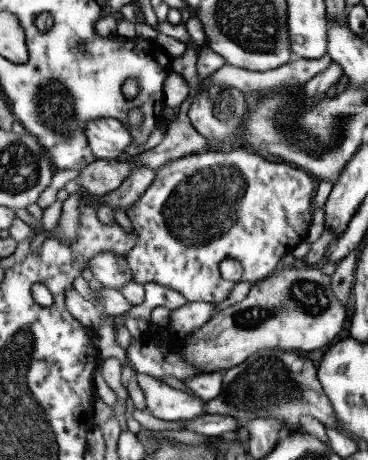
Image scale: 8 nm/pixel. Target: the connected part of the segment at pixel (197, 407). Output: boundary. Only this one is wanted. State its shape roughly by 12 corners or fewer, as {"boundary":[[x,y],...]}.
{"boundary":[[143,374],[145,408],[162,421],[196,418],[204,402]]}

